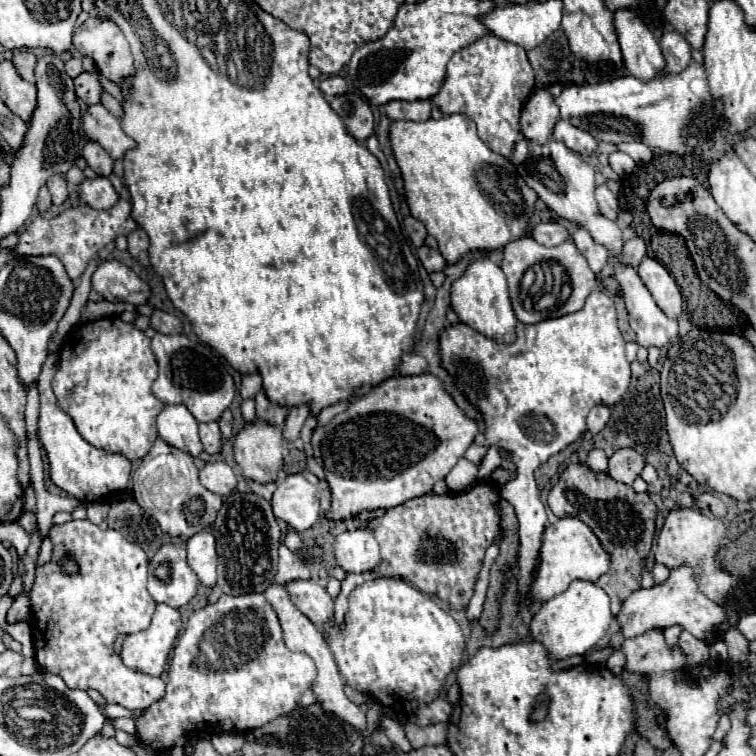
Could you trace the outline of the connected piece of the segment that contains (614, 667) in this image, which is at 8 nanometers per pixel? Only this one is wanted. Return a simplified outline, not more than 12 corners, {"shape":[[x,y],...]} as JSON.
{"shape":[[615,650],[607,668],[613,674],[621,674],[625,666],[625,656],[621,650]]}

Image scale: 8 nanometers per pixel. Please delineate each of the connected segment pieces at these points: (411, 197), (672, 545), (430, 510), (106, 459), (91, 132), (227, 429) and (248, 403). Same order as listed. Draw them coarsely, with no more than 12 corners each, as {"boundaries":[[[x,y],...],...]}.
{"boundaries":[[[465,114],[391,124],[447,264],[529,232],[537,192]],[[675,508],[655,562],[693,570],[699,590],[723,604],[737,578],[717,566],[725,524]],[[499,484],[371,518],[381,576],[451,610],[503,538]],[[41,376],[39,440],[55,486],[83,502],[125,492],[131,462],[81,438]],[[103,104],[89,106],[83,130],[113,160],[135,140]],[[225,410],[219,418],[223,440],[231,438],[233,416]],[[243,400],[241,414],[243,422],[255,420],[255,400]]]}

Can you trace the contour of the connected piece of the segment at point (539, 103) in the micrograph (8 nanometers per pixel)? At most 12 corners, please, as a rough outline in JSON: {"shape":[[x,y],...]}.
{"shape":[[537,88],[521,112],[521,134],[551,140],[559,108]]}

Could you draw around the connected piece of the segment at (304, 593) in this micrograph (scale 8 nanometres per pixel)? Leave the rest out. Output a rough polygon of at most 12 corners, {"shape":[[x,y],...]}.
{"shape":[[315,580],[285,584],[291,602],[315,624],[333,616],[333,598]]}

